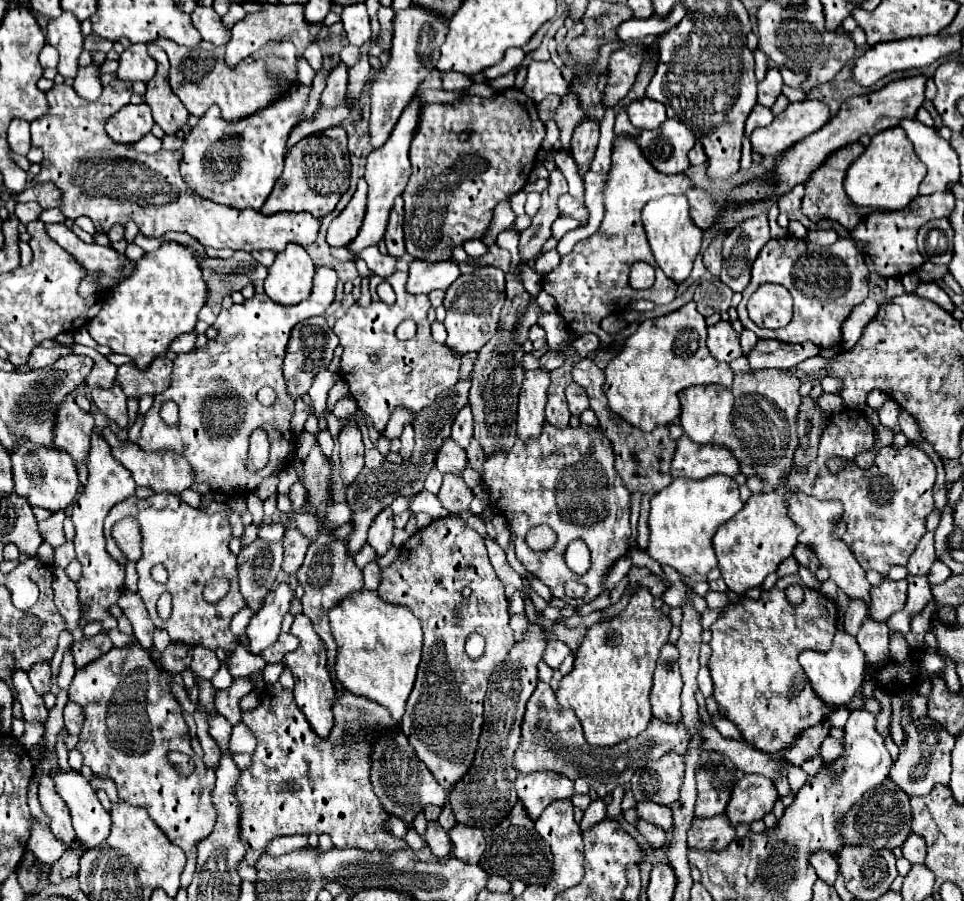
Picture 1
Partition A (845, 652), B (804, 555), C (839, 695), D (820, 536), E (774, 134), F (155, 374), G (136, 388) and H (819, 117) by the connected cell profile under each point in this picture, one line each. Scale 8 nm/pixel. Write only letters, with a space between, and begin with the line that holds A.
A C
B
D
E H
F G

